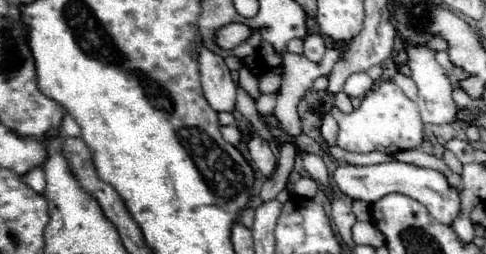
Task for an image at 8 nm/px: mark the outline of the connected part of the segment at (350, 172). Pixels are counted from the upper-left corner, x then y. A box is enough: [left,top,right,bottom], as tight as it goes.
[332,162,460,224]

